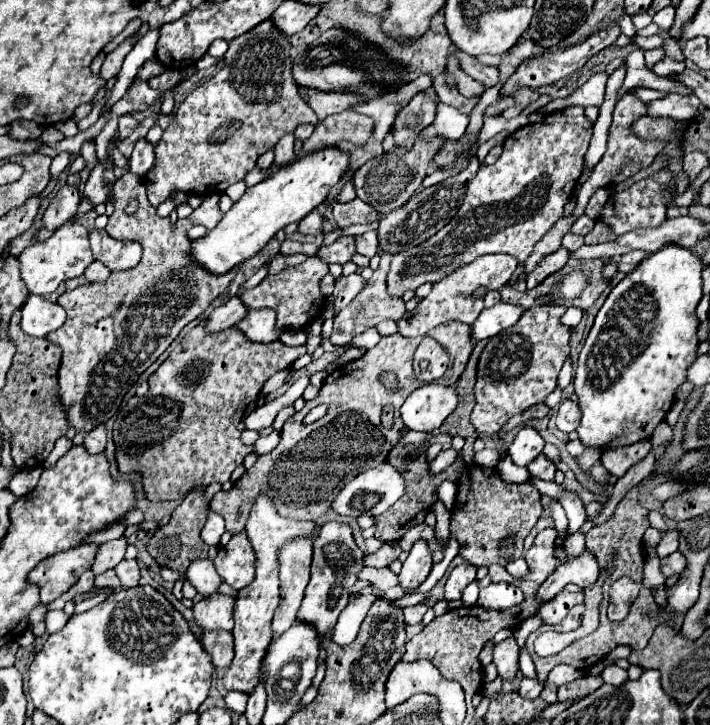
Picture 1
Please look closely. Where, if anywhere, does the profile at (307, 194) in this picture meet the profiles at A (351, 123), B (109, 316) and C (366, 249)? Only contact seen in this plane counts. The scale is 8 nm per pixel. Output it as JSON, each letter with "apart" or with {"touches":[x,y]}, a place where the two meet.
{"A":{"touches":[321,148]},"B":{"touches":[204,266]},"C":"apart"}

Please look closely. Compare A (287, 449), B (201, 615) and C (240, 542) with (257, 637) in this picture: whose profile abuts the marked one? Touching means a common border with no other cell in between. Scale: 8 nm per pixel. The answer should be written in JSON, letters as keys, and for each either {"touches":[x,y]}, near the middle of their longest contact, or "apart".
{"A":{"touches":[275,510]},"B":{"touches":[233,614]},"C":{"touches":[254,561]}}

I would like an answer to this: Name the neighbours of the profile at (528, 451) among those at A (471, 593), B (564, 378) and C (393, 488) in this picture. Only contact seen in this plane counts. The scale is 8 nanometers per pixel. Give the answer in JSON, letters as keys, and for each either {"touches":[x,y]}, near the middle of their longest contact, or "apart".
{"A":"apart","B":"apart","C":"apart"}

